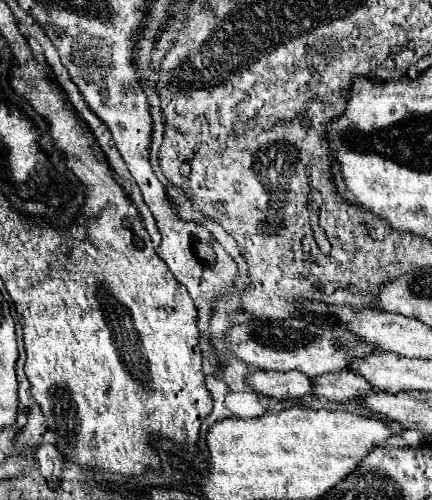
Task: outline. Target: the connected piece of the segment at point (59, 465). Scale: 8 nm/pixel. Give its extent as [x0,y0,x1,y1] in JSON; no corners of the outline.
[36,444,64,484]

